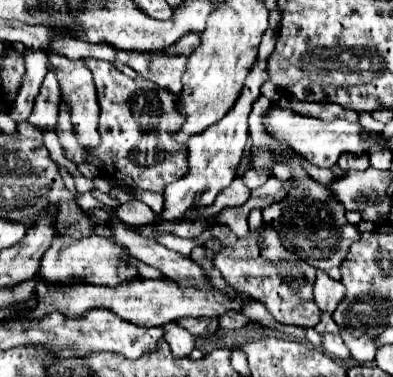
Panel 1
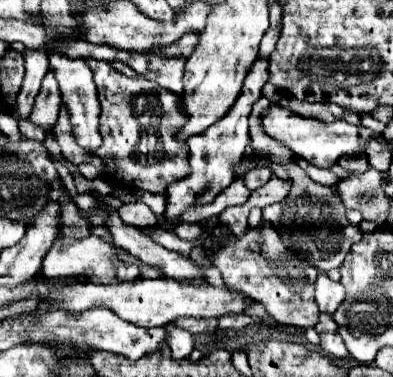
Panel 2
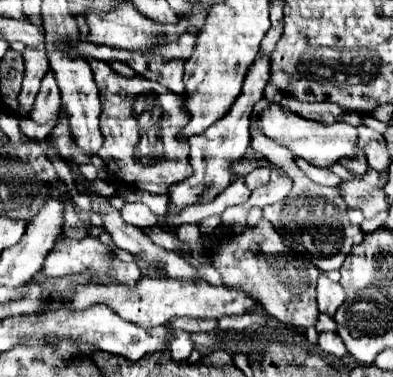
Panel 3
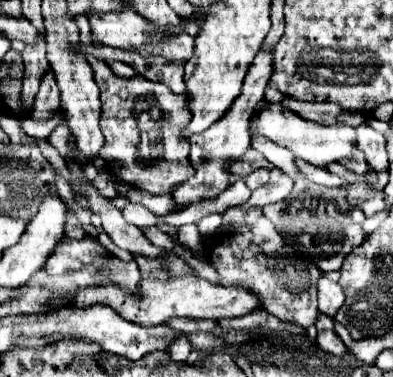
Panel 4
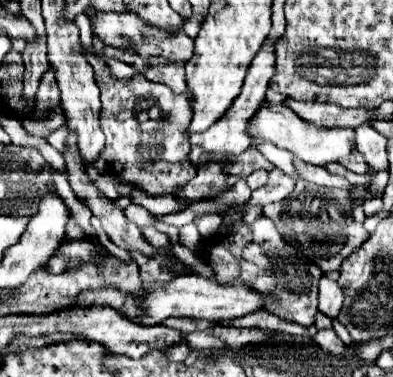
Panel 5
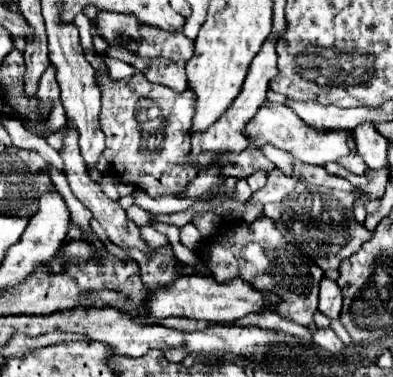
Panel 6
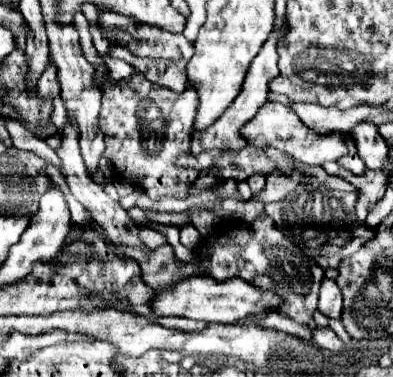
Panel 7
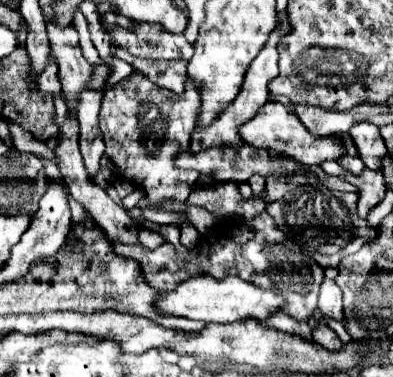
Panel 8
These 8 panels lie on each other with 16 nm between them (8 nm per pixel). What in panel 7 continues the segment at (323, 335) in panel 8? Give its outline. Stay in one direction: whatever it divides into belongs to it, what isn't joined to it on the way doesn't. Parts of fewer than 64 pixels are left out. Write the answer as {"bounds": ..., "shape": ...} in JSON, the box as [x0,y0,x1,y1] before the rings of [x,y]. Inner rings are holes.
{"bounds":[311,321,344,352],"shape":[[[312,321],[311,328],[314,331],[314,344],[316,346],[320,346],[320,348],[324,348],[324,350],[330,350],[330,352],[342,352],[342,348],[344,348],[344,344],[342,344],[342,340],[330,330],[330,328],[316,328],[315,323]],[[316,328],[316,330],[314,330]]]}

